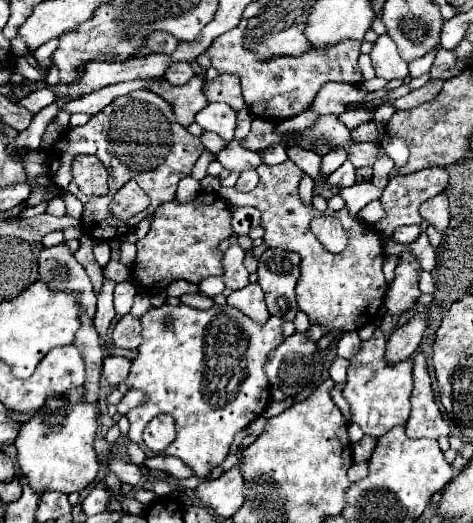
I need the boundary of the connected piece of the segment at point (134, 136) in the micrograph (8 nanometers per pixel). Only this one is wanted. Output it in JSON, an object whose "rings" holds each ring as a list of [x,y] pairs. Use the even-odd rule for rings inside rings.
{"rings":[[[140,89],[124,97],[116,97],[108,107],[96,113],[86,125],[68,129],[52,145],[52,149],[48,149],[50,179],[60,189],[74,193],[82,201],[84,205],[82,229],[86,235],[90,235],[92,239],[114,239],[114,237],[122,237],[122,233],[136,229],[136,225],[148,213],[156,211],[162,203],[172,201],[176,197],[178,181],[192,173],[192,167],[198,161],[202,151],[204,147],[202,147],[200,137],[190,135],[174,119],[170,103],[166,103],[160,95],[148,89]],[[80,153],[96,155],[104,163],[104,167],[108,169],[108,187],[110,187],[108,195],[88,197],[74,185],[72,175],[70,175],[70,163]],[[128,181],[136,181],[140,185],[140,189],[150,197],[150,207],[128,221],[116,221],[112,213],[108,211],[108,205],[114,193],[120,187],[124,187]]]}

